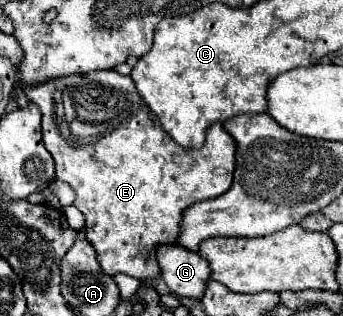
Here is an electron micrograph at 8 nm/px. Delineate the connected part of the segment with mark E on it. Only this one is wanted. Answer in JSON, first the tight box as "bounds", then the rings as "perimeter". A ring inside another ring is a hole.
{"bounds":[23,70,237,282],"perimeter":[[[95,70],[85,76],[63,76],[37,86],[23,86],[23,90],[29,100],[35,102],[43,112],[43,142],[55,160],[55,178],[67,182],[75,190],[73,204],[85,216],[87,240],[95,248],[97,260],[105,274],[113,276],[121,272],[141,282],[157,276],[159,272],[153,262],[149,262],[147,268],[147,252],[151,260],[159,244],[175,244],[183,210],[195,202],[221,196],[229,190],[233,182],[237,146],[229,132],[223,128],[223,124],[217,122],[209,126],[205,142],[197,150],[177,146],[177,142],[173,142],[173,138],[161,128],[161,122],[151,114],[149,106],[137,94],[131,76],[121,76],[115,70]],[[63,98],[71,98],[75,108],[81,106],[83,110],[87,110],[87,122],[105,124],[107,134],[103,134],[101,140],[93,142],[91,146],[75,146],[75,134],[59,134],[59,126],[55,126],[55,106],[59,106]]]}

